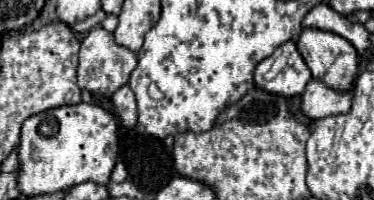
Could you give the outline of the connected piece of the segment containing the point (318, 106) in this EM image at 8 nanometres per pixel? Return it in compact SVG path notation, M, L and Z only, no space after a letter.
M310 79L302 93L302 111L310 119L322 119L352 109L352 91L336 91L320 79Z

